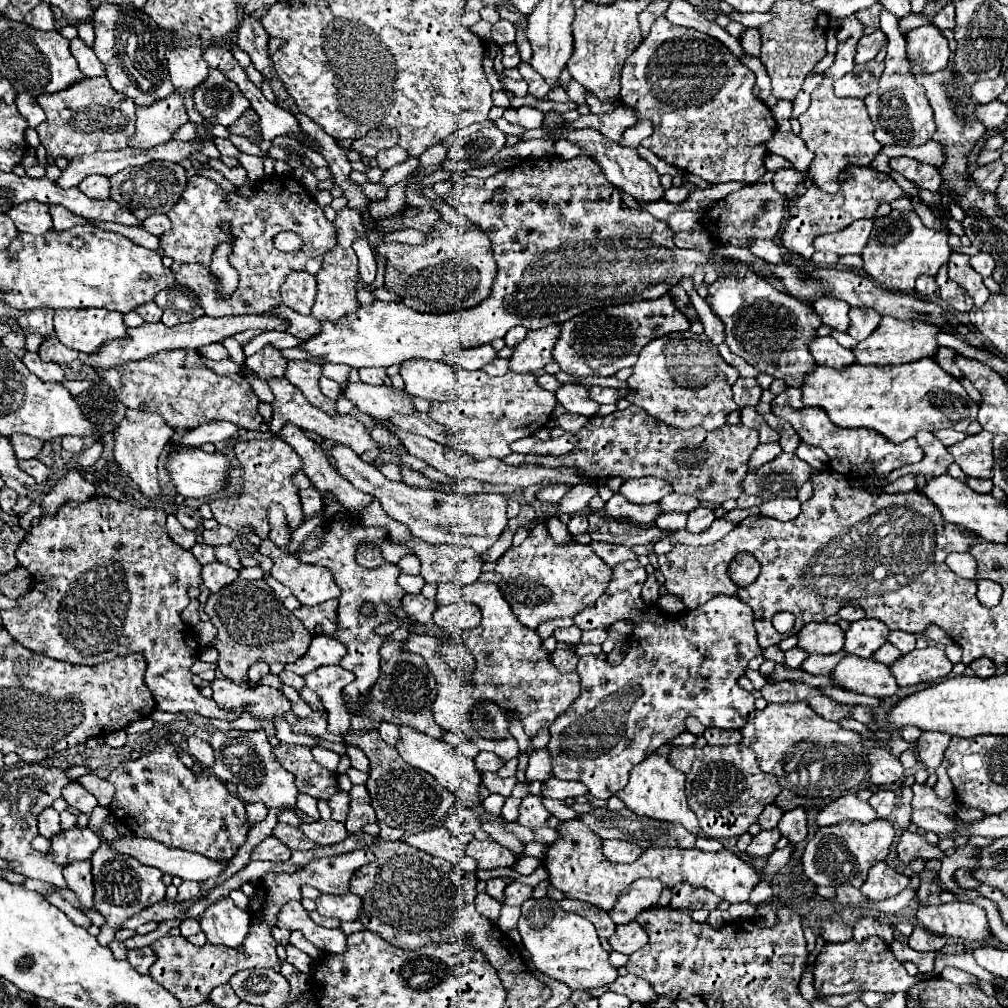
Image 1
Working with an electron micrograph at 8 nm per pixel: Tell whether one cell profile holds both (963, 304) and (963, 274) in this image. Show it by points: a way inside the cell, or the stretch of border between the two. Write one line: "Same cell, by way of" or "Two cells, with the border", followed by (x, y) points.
Two cells, with the border (948, 263), (948, 276), (963, 289), (966, 289), (966, 292), (968, 292), (973, 300), (974, 308)

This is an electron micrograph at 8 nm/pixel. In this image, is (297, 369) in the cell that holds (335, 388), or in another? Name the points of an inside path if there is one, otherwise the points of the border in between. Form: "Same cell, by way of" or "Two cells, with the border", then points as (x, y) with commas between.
Two cells, with the border (323, 375), (319, 381), (320, 390), (322, 391), (322, 394), (324, 394), (324, 396), (327, 396), (328, 398), (330, 398), (330, 400), (336, 402)

